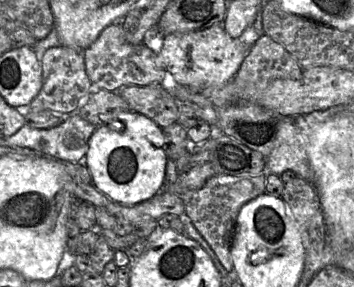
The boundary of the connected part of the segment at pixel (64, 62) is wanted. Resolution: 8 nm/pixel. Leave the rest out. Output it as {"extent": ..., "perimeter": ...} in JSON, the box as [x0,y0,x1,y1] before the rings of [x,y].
{"extent":[16,45,91,116],"perimeter":[[[60,45],[46,50],[41,56],[43,85],[39,94],[28,106],[16,108],[24,116],[29,111],[54,111],[77,114],[78,108],[90,94],[91,81],[86,73],[83,51]]]}

